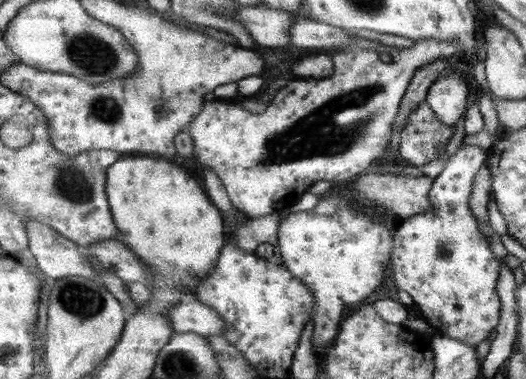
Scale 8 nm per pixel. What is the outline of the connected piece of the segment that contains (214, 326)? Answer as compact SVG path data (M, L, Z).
M185 295L172 309L168 310L172 329L177 332L192 332L202 336L219 335L224 331L225 321L209 306Z

